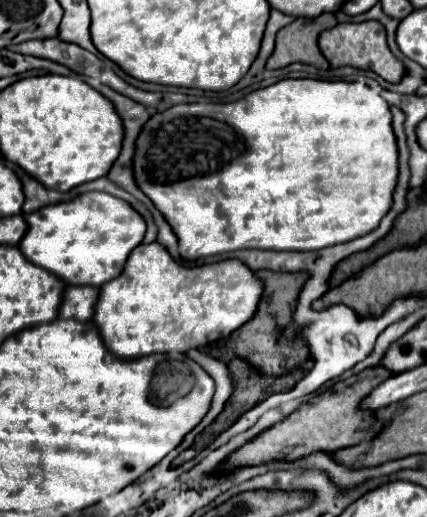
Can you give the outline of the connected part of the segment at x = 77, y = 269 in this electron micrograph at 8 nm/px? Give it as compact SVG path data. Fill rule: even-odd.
M86 192L86 194L76 196L70 202L44 206L38 212L26 214L26 222L30 224L30 228L26 236L22 238L20 250L32 264L46 268L48 272L56 274L66 284L102 286L114 280L124 270L128 254L144 240L144 234L146 234L144 218L126 200L120 200L106 192Z

